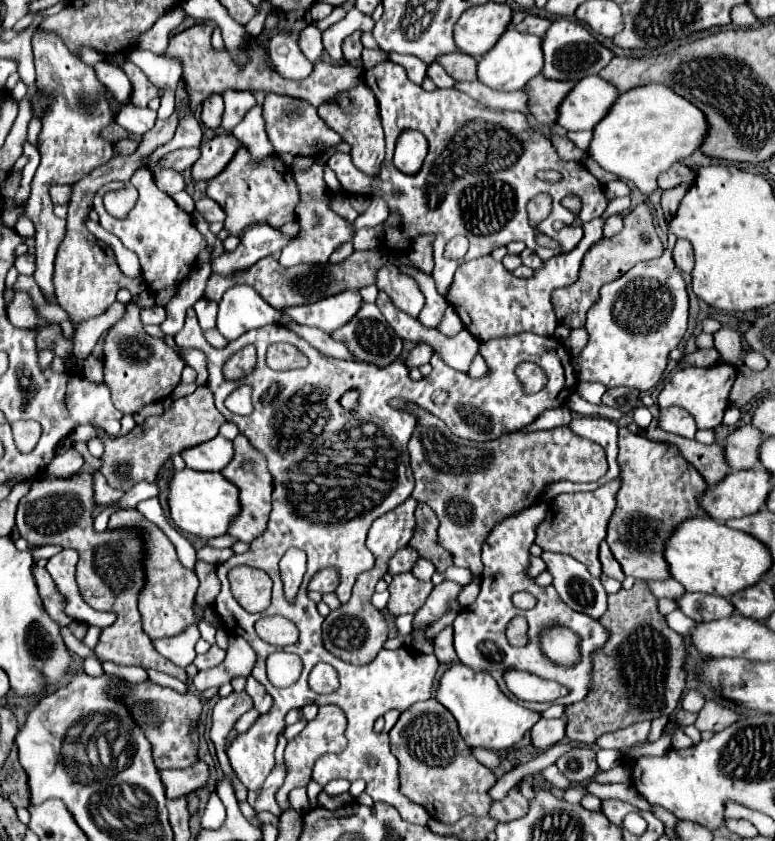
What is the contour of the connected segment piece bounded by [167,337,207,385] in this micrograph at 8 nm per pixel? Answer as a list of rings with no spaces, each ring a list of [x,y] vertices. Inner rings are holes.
[[[167,337],[167,345],[169,347],[173,347],[177,353],[181,353],[183,355],[183,359],[185,359],[185,363],[189,365],[189,367],[193,367],[195,371],[197,371],[197,385],[205,385],[205,381],[207,381],[207,365],[205,365],[205,353],[201,351],[197,351],[197,349],[187,349],[187,347],[179,347],[171,337]]]

